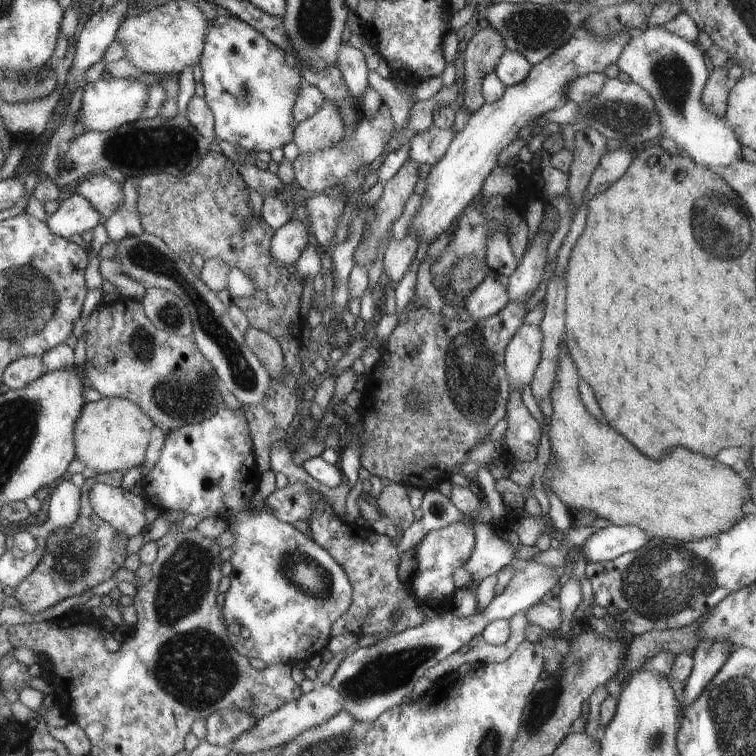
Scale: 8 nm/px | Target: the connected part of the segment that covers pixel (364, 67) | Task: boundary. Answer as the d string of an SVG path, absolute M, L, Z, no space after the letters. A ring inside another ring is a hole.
M344 43L340 45L337 64L348 84L349 91L353 94L354 101L358 102L362 92L369 85L367 57L360 49Z

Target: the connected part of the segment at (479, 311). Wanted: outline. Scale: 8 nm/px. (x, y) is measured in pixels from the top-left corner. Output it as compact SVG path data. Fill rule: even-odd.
M491 273L471 292L464 308L472 318L482 320L500 312L509 303L507 286Z

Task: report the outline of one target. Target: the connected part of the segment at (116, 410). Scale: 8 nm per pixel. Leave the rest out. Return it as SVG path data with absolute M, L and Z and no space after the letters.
M103 397L89 402L76 429L78 457L97 473L132 470L146 458L152 426L151 417L129 398Z

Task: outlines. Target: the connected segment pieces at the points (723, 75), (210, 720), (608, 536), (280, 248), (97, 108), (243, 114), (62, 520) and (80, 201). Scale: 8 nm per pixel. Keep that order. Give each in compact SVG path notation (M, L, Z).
M722 67L715 68L704 85L701 102L710 112L724 117L727 111L727 98L732 82L728 80L728 71Z
M236 708L216 711L207 718L205 740L213 745L224 746L235 736L252 730L258 721L247 711L240 712Z
M612 525L591 534L582 546L585 558L604 562L644 546L652 537L636 525Z
M294 217L275 229L271 240L271 255L282 265L288 266L303 254L308 245L308 224L305 220Z
M103 78L84 86L79 95L82 97L81 118L87 124L88 131L113 131L130 124L141 117L146 106L150 83L134 78L105 80Z
M219 16L208 32L204 43L203 54L199 58L205 88L203 96L215 118L215 136L238 144L248 150L268 151L286 146L295 138L298 121L294 117L294 108L300 90L304 86L303 73L290 64L285 52L272 44L258 29L240 17Z
M65 477L58 482L51 496L48 523L55 530L70 528L76 524L83 507L83 487Z
M76 193L62 202L62 206L50 217L48 224L60 236L70 238L72 234L83 235L100 224L102 213L83 194Z

